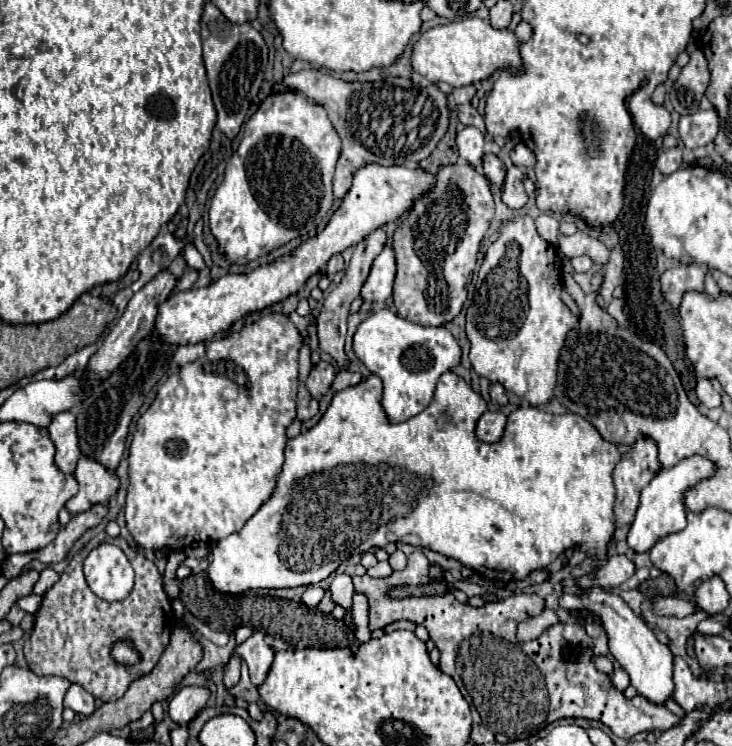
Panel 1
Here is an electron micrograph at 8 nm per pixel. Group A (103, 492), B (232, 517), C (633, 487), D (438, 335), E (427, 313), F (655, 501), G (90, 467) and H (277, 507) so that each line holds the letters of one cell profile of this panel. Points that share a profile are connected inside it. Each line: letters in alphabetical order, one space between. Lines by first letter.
A G
B
C
D
E
F
H

